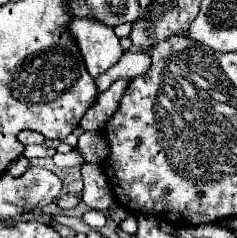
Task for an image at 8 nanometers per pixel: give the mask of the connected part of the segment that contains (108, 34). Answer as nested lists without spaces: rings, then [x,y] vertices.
[[[73,17],[65,24],[65,28],[67,34],[75,40],[85,60],[85,68],[93,78],[107,72],[123,54],[113,28],[101,22]]]

